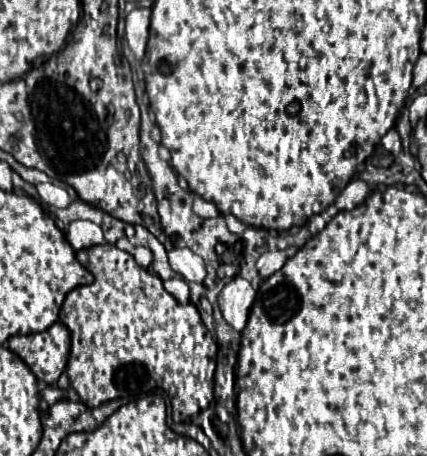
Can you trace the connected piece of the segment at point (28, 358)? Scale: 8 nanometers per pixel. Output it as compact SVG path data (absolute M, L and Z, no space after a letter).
M56 321L46 331L10 337L8 349L32 369L36 379L54 385L70 355L70 331L62 321Z

